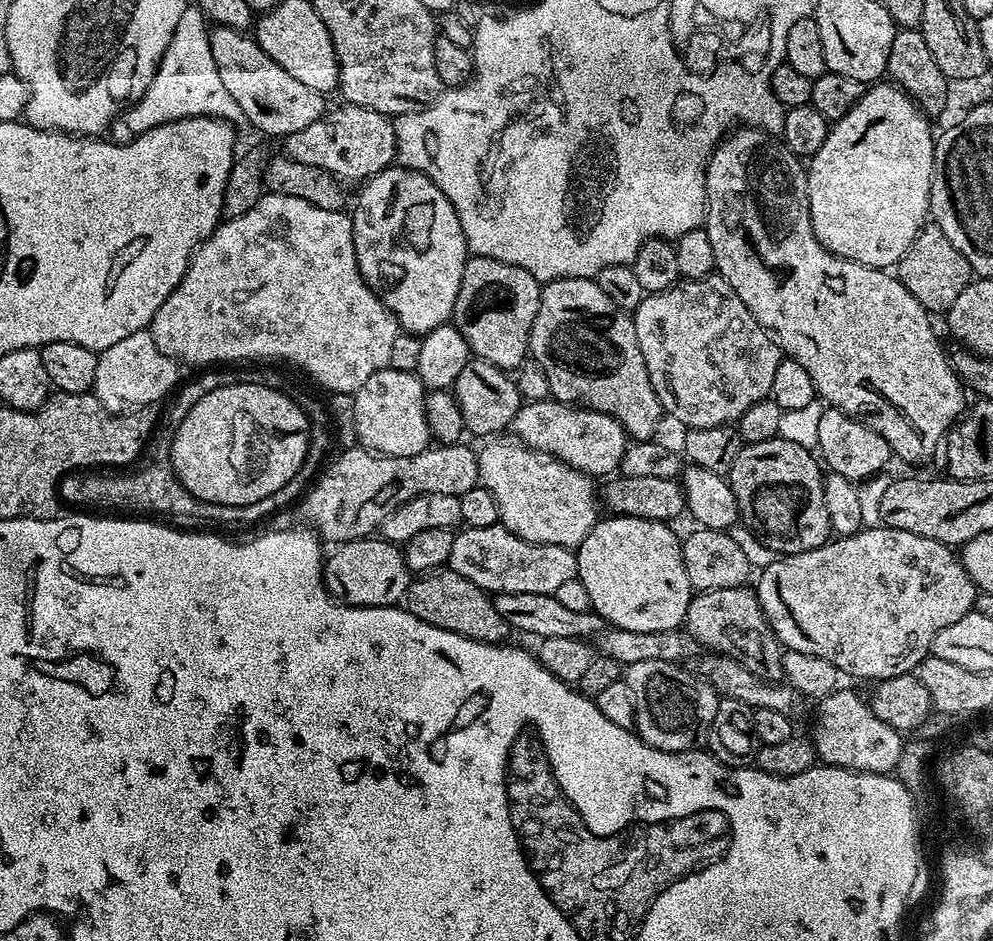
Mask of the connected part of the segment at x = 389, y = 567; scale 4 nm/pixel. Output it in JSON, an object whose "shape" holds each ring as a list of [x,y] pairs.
{"shape":[[[383,538],[347,540],[331,550],[324,562],[324,586],[343,603],[353,604],[355,608],[390,608],[405,599],[410,573],[403,551],[392,541]]]}

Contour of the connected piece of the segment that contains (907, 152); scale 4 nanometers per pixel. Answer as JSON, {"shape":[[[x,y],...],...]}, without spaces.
{"shape":[[[876,82],[865,91],[864,97],[856,103],[842,119],[835,121],[829,127],[826,142],[810,157],[806,164],[806,191],[808,194],[808,209],[810,210],[810,222],[818,242],[827,252],[840,256],[843,260],[853,260],[859,264],[865,264],[871,268],[891,269],[906,254],[910,242],[924,227],[930,213],[930,182],[932,181],[932,167],[934,166],[934,131],[930,125],[929,117],[925,116],[920,108],[908,97],[903,88],[891,82]]]}

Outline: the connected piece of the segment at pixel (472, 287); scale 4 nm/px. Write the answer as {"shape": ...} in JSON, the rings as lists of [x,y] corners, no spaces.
{"shape":[[[469,255],[451,318],[451,323],[466,338],[469,353],[505,370],[519,369],[530,352],[528,343],[534,318],[538,318],[541,287],[541,281],[522,270],[522,266],[498,262],[498,258]]]}

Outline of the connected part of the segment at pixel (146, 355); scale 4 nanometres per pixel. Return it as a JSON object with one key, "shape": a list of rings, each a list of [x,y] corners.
{"shape":[[[148,330],[130,334],[130,338],[122,338],[122,342],[114,342],[114,346],[97,355],[96,361],[98,370],[94,370],[92,392],[106,411],[117,414],[144,410],[149,406],[156,406],[152,405],[156,403],[159,405],[181,379],[177,361],[158,350],[152,333]]]}

